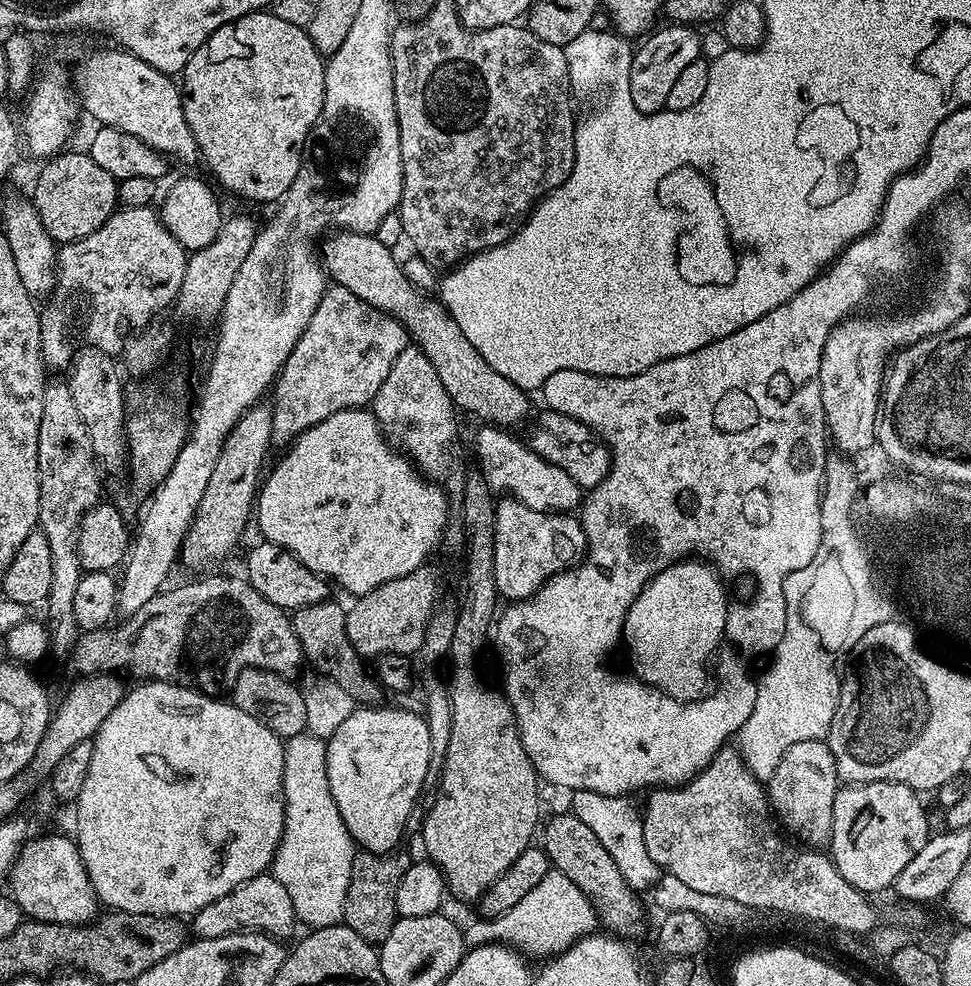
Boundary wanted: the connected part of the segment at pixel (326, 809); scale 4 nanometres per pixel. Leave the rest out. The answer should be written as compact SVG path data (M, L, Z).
M308 735L287 737L284 745L284 833L276 857L272 860L270 875L278 878L286 894L290 894L297 921L314 929L334 926L343 921L346 894L350 890L352 863L358 854L358 848L350 830L346 830L346 822L342 822L342 814L338 814L334 794L330 794L330 778L326 778L327 743L316 736Z

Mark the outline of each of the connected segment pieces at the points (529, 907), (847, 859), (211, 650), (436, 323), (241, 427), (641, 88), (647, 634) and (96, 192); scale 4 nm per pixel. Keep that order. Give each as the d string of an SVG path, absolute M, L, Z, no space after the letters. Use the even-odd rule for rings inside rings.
M549 870L546 878L518 902L506 914L493 918L484 918L470 928L470 940L473 945L491 944L499 942L505 946L511 946L525 957L544 956L540 958L551 958L560 955L561 952L572 947L585 936L593 935L598 928L598 917L596 907L588 899L566 874L555 870Z
M875 780L869 784L850 784L837 787L836 797L834 798L834 822L832 823L830 855L832 861L836 863L838 874L842 874L842 878L846 878L846 882L850 882L850 886L854 886L858 891L865 894L884 892L887 888L889 891L889 889L895 885L898 874L902 874L902 870L906 870L906 866L914 858L914 854L918 854L918 850L922 850L922 846L926 846L926 842L930 839L930 831L928 832L928 816L924 813L923 802L919 799L923 800L918 795L916 789L911 788L909 784L895 784L889 780Z
M208 576L205 580L192 580L181 588L171 588L150 598L138 614L123 621L124 625L116 632L116 652L108 656L109 673L129 672L140 682L161 680L167 684L180 684L183 688L193 688L213 698L227 693L236 684L238 674L247 668L261 668L277 672L280 676L295 677L295 672L302 665L302 653L289 613L274 606L274 602L266 602L264 595L254 590L247 579Z
M336 230L324 242L322 263L325 273L335 283L350 290L350 294L362 298L362 302L394 317L408 331L411 343L420 348L426 358L430 358L430 366L438 370L438 378L446 394L461 413L469 412L485 425L505 430L527 418L529 393L510 382L510 378L502 378L502 374L498 374L498 370L494 370L494 366L490 366L474 346L470 346L470 338L462 334L458 322L454 322L439 299L422 295L411 285L393 249L382 246L374 234L366 232Z
M257 402L246 410L246 414L242 414L242 418L238 418L234 430L230 430L222 446L222 454L218 454L218 462L214 462L214 474L210 474L206 494L202 494L196 516L180 544L178 560L181 565L208 568L226 559L235 550L248 524L250 528L262 473L265 471L264 459L268 456L268 446L272 446L273 442L272 409L267 403Z
M671 22L665 25L665 28L657 27L643 41L645 44L641 48L639 45L632 54L630 98L634 98L634 106L638 106L640 112L665 111L666 97L670 95L674 81L681 76L682 70L686 70L686 66L690 66L690 62L699 60L702 56L700 36L696 33L699 31L695 27Z
M696 560L681 561L660 572L636 596L628 608L622 636L628 644L634 668L632 670L637 679L653 685L676 700L686 702L695 702L709 693L708 682L712 679L710 665L725 637L725 620L730 607L719 579L721 577L705 563Z
M61 151L45 163L48 165L36 176L36 189L30 192L38 218L42 218L42 226L46 226L46 234L50 234L57 245L69 244L86 238L86 234L94 234L94 230L105 224L118 208L118 181L106 174L106 170L102 170L102 166L98 166L87 151L68 151Z

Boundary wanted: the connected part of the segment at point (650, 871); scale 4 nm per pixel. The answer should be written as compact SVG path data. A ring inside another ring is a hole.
M576 791L571 793L569 799L570 810L597 835L598 842L609 851L628 884L638 892L649 891L660 880L662 873L657 864L648 862L645 853L638 852L644 845L644 823L641 813L632 809L630 800L598 795L596 791ZM632 849L637 850L638 854L632 854Z

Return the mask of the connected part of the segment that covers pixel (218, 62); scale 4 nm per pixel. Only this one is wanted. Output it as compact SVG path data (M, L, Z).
M270 10L251 12L242 18L232 20L229 24L223 24L190 58L190 62L184 67L182 73L182 95L184 97L184 113L186 122L196 139L196 146L202 160L208 163L208 168L212 171L212 176L228 192L233 192L236 196L241 196L244 200L273 200L279 202L290 190L294 178L298 174L300 165L306 159L306 145L309 143L312 130L320 120L322 114L322 102L324 101L324 66L325 57L320 55L320 51L314 46L314 42L308 37L307 31L298 26L293 26L290 22L278 18Z

